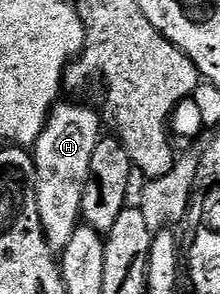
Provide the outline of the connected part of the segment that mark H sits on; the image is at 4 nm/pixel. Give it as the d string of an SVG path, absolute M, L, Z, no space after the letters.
M58 101L49 112L43 133L39 133L37 142L31 147L39 217L45 240L54 249L66 247L79 226L81 202L91 183L91 157L95 145L103 137L102 116L98 115L89 107Z

